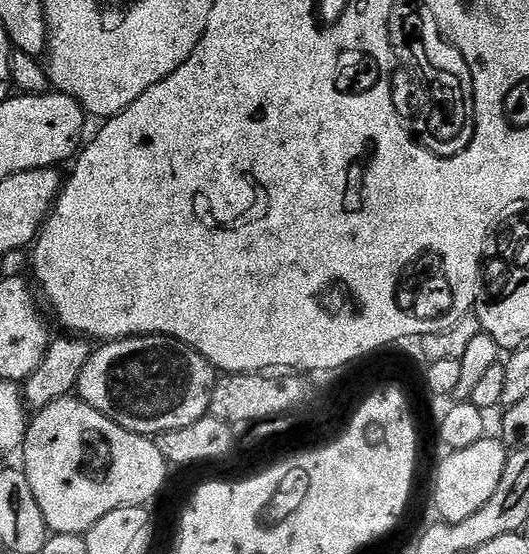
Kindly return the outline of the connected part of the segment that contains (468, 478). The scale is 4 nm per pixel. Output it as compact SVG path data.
M487 436L468 448L451 450L445 456L447 458L434 474L434 506L441 521L460 524L460 520L468 520L468 516L480 512L480 508L484 508L496 493L500 476L504 476L508 451L497 437Z

